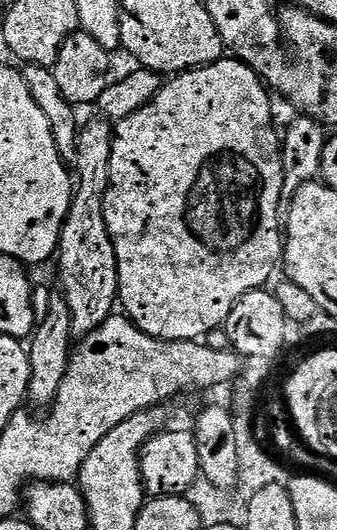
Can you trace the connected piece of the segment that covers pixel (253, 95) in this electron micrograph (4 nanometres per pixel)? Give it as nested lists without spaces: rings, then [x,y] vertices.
[[[222,57],[209,63],[206,67],[195,67],[192,71],[183,71],[172,76],[170,81],[162,82],[161,88],[147,105],[143,105],[135,113],[131,113],[129,117],[119,120],[115,123],[113,133],[113,148],[111,149],[111,177],[109,178],[109,188],[105,194],[105,220],[107,221],[107,229],[111,241],[115,245],[115,257],[117,258],[117,297],[119,307],[122,312],[135,324],[139,329],[143,329],[143,333],[147,333],[156,339],[166,339],[167,341],[183,341],[184,339],[192,339],[194,341],[204,340],[204,335],[209,335],[213,330],[224,328],[227,317],[231,313],[231,309],[235,309],[235,305],[249,291],[260,291],[266,286],[265,283],[273,275],[273,270],[278,270],[279,264],[283,259],[283,199],[281,203],[281,194],[285,191],[285,183],[287,184],[287,173],[283,169],[283,161],[281,160],[281,145],[283,142],[279,131],[273,128],[273,107],[269,104],[270,92],[267,90],[252,69],[246,63],[232,57]]]

